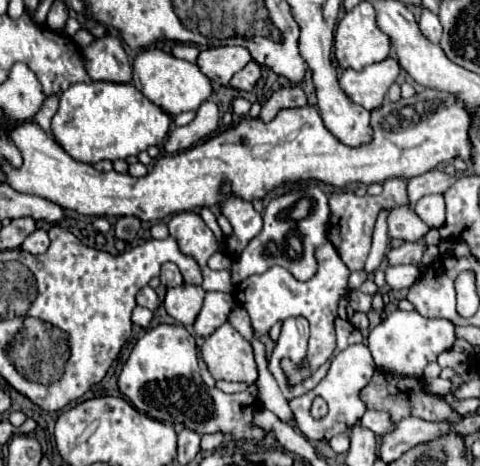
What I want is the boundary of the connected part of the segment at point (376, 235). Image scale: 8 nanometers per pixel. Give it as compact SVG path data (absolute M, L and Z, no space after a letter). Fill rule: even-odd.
M387 210L379 214L377 218L377 224L375 224L375 232L373 232L373 244L371 244L371 252L369 252L369 258L367 258L367 264L365 264L365 272L375 272L385 254L387 254L387 248L389 248L389 236L387 236Z

